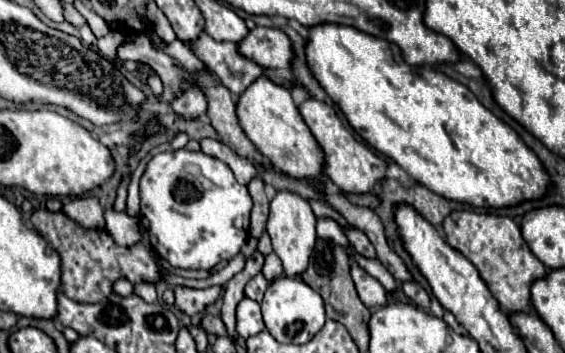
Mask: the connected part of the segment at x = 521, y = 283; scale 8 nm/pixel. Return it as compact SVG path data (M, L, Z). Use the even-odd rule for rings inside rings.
M451 211L447 219L443 219L445 239L451 247L461 251L479 271L481 279L499 301L501 309L507 311L529 311L529 287L535 279L547 273L547 267L535 259L531 249L521 237L519 227L503 215L493 213L475 213L475 211Z

